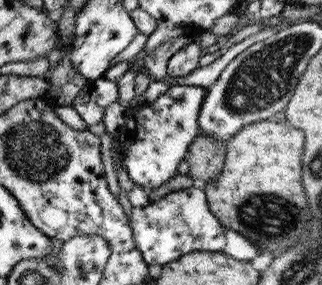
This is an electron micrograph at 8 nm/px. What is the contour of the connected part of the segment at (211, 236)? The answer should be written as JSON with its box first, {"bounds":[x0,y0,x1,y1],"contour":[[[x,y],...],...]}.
{"bounds":[130,185,263,265],"contour":[[[200,185],[168,193],[156,202],[151,201],[143,207],[131,207],[130,218],[133,223],[137,248],[140,249],[146,265],[160,265],[177,260],[194,251],[214,252],[220,250],[234,260],[250,263],[263,254],[250,238],[230,230],[214,216],[209,209],[205,192]]]}

